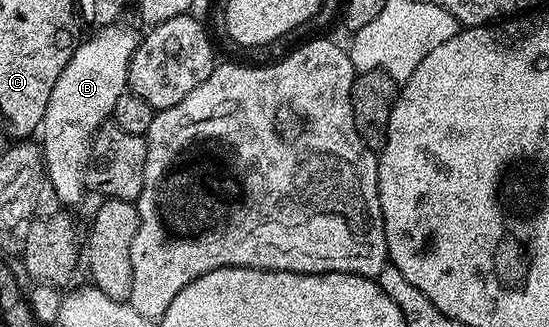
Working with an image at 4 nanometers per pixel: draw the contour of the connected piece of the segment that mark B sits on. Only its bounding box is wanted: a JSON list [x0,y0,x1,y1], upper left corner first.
[38,25,141,208]

